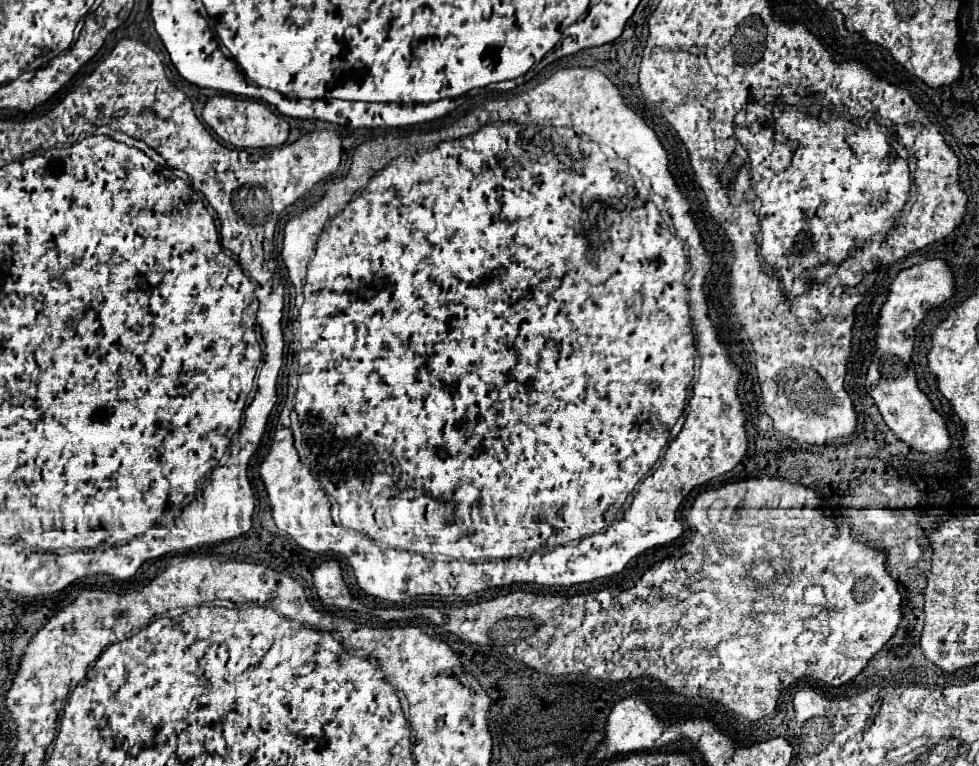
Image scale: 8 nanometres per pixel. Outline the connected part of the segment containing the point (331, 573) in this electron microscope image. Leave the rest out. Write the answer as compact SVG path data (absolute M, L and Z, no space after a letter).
M330 559L322 562L314 570L314 586L318 590L318 596L322 604L326 606L338 606L338 608L350 608L352 596L342 580L342 570L336 560Z

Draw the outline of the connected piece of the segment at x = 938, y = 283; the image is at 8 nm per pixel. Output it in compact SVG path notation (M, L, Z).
M926 260L922 264L900 270L894 284L890 286L888 300L880 310L880 320L876 326L876 352L868 368L866 390L874 398L888 428L908 446L916 448L924 456L944 458L950 450L950 436L944 418L936 412L928 396L920 390L918 378L912 364L912 350L916 340L916 328L922 316L914 320L914 310L930 310L950 300L956 292L956 282L952 266L946 260Z

